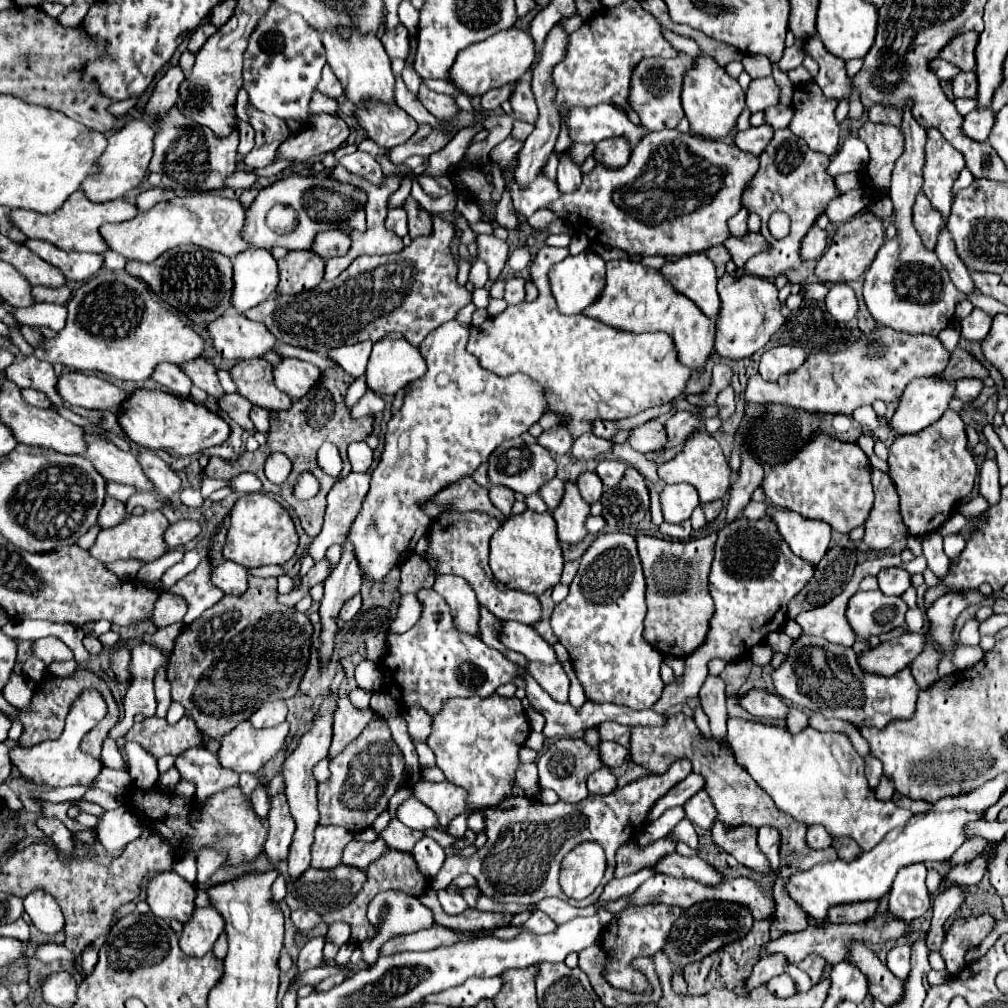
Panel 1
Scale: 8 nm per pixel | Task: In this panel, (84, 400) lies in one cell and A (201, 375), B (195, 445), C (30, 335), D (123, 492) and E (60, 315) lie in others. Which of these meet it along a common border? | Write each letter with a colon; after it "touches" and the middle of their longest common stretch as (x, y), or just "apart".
A: apart
B: touches (122, 404)
C: apart
D: apart
E: apart

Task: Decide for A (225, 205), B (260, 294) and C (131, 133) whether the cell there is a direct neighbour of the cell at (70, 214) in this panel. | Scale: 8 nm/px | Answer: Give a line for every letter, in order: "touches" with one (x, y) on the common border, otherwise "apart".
A: touches (112, 222)
B: apart
C: touches (98, 202)

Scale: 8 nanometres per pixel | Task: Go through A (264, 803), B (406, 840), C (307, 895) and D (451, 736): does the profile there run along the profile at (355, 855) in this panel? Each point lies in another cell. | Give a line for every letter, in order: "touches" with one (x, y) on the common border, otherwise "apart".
A: apart
B: touches (384, 841)
C: touches (353, 865)
D: apart

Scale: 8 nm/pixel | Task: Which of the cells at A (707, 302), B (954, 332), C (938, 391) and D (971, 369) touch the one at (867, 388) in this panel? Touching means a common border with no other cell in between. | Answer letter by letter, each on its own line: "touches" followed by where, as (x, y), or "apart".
A: apart
B: touches (943, 345)
C: touches (912, 380)
D: touches (946, 366)

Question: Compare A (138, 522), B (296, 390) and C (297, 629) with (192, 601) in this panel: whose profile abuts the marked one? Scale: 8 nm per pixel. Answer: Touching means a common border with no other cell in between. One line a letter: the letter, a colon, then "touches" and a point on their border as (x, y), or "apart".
A: apart
B: apart
C: touches (204, 610)

